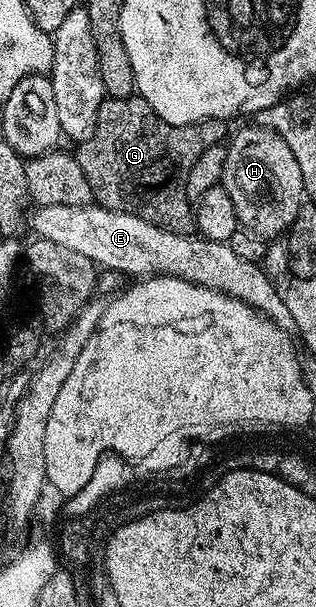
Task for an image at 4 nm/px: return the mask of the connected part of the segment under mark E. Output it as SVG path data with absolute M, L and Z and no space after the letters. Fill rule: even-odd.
M54 204L53 206L36 206L33 209L33 214L30 214L30 230L32 226L32 234L37 238L45 238L46 240L54 240L54 244L62 244L65 248L72 249L73 252L78 252L82 256L86 256L91 262L96 263L97 267L106 270L117 270L118 273L131 276L131 274L136 274L132 276L163 276L165 278L181 278L187 282L193 282L198 286L205 286L211 290L217 290L223 294L229 294L232 298L242 298L249 306L253 306L255 310L260 311L265 318L270 318L275 324L275 326L280 326L286 331L291 331L293 329L292 320L290 316L290 311L286 308L284 299L282 297L281 291L278 289L276 291L276 286L271 277L266 273L263 265L251 262L248 258L243 258L238 251L235 250L235 245L226 242L215 242L214 240L206 240L197 236L195 233L191 234L175 234L172 231L163 230L160 227L155 227L154 224L147 223L146 220L140 219L138 216L128 215L126 212L110 211L107 210L105 206L97 206L95 204L89 204L87 206L63 206L62 204Z

